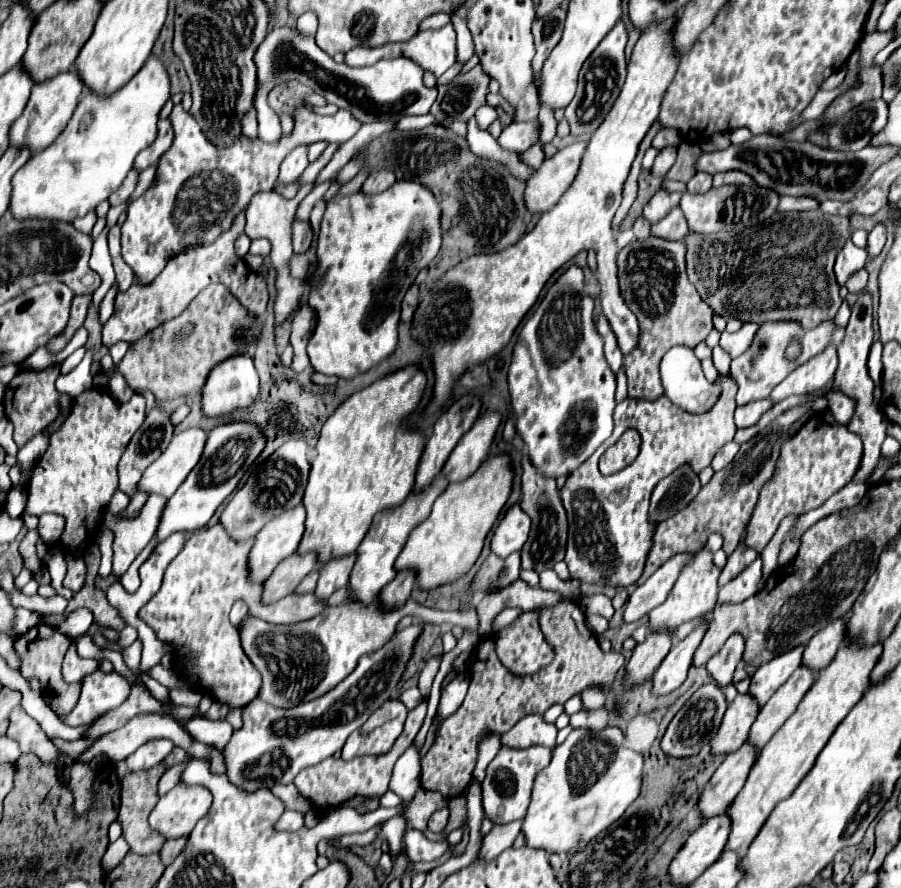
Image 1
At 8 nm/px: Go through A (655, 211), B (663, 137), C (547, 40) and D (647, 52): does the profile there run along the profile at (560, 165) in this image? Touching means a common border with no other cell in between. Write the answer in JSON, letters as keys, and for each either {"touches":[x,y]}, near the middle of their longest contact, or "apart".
{"A":"apart","B":"apart","C":"apart","D":{"touches":[572,181]}}

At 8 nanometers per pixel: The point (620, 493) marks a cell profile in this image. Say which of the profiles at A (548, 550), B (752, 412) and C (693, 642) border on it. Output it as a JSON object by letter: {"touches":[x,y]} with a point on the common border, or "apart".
{"A":{"touches":[567,523]},"B":{"touches":[734,417]},"C":"apart"}

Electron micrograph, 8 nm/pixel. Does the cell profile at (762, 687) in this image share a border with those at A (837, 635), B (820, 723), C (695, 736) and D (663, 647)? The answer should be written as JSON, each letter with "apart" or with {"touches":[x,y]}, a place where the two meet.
{"A":{"touches":[803,653]},"B":"apart","C":"apart","D":"apart"}

